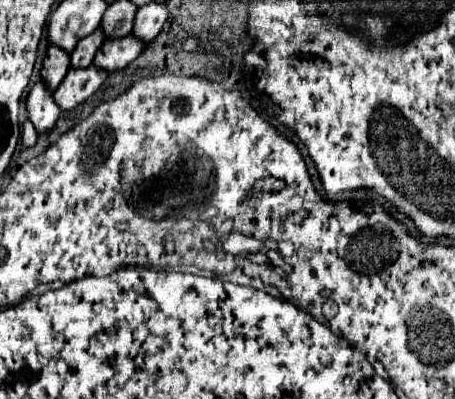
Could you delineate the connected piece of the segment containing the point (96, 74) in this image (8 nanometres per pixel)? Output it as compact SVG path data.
M88 65L84 69L70 67L60 87L54 91L54 99L62 111L74 111L80 103L84 103L90 95L98 91L98 87L106 81L108 71L98 69L96 65Z

